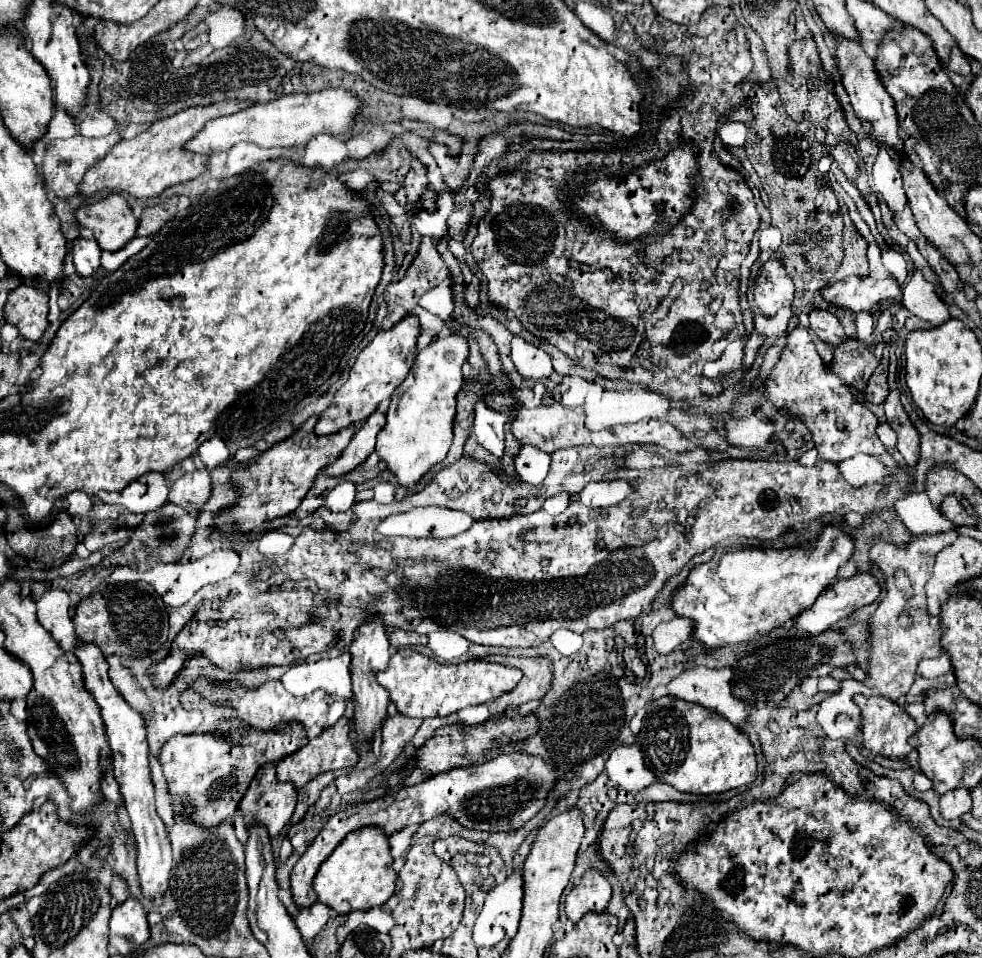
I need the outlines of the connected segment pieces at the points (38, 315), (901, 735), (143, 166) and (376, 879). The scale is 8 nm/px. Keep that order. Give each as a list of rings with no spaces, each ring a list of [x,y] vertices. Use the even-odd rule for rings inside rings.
[[[21,283],[17,289],[9,293],[9,299],[5,305],[5,321],[11,325],[17,325],[25,339],[37,341],[49,325],[47,301],[49,297],[43,291]]]
[[[855,695],[853,701],[861,709],[861,731],[863,731],[863,747],[871,751],[873,755],[883,755],[883,757],[905,757],[913,751],[913,747],[907,743],[907,739],[919,729],[915,721],[899,707],[897,703],[885,699],[885,697],[865,697],[865,695]]]
[[[229,99],[229,101],[221,101],[221,103],[211,103],[205,107],[187,107],[185,111],[179,111],[173,117],[165,117],[165,119],[151,123],[145,131],[135,135],[133,139],[119,141],[105,159],[97,161],[87,171],[83,183],[79,185],[79,193],[91,197],[93,193],[97,193],[101,189],[115,189],[115,191],[119,189],[119,191],[131,193],[133,197],[155,197],[161,191],[165,191],[167,187],[173,187],[177,183],[199,177],[207,169],[209,157],[187,151],[185,143],[189,139],[193,139],[205,127],[205,123],[209,119],[215,119],[221,115],[231,115],[231,113],[237,113],[251,105],[253,105],[253,101]]]
[[[359,829],[349,833],[337,851],[321,865],[319,873],[315,875],[315,891],[319,895],[319,901],[329,905],[341,915],[347,915],[351,911],[359,909],[371,909],[381,907],[385,901],[395,893],[397,873],[393,871],[393,857],[389,851],[389,839],[381,829]]]

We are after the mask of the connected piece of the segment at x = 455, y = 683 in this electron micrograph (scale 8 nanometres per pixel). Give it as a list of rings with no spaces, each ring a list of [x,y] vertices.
[[[399,649],[391,661],[387,671],[377,673],[379,685],[389,689],[391,701],[399,709],[401,715],[407,717],[447,717],[457,713],[459,709],[481,705],[491,699],[501,697],[503,693],[511,691],[521,681],[521,671],[489,661],[465,661],[459,665],[441,665],[417,651]]]

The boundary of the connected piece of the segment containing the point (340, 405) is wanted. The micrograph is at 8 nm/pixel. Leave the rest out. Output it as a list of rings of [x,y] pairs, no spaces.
[[[407,315],[403,321],[393,325],[387,331],[379,331],[375,339],[361,351],[359,359],[355,361],[349,381],[337,391],[333,405],[321,415],[315,433],[317,435],[331,435],[349,425],[361,425],[381,401],[389,399],[391,393],[405,381],[405,375],[411,371],[417,355],[417,337],[419,337],[419,319]]]

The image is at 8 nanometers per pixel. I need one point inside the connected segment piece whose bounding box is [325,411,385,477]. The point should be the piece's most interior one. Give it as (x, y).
(363, 442)

